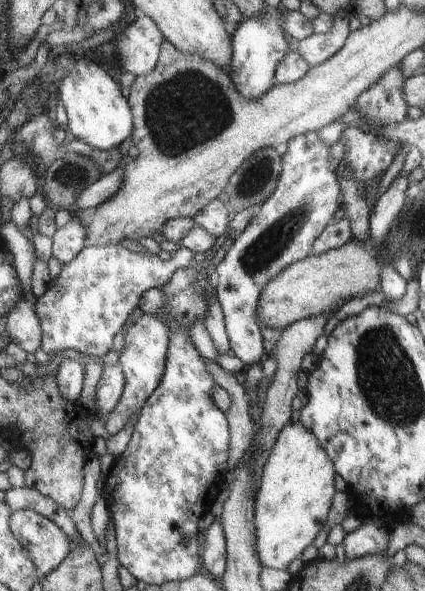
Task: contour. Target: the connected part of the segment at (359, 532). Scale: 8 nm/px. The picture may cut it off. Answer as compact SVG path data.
M362 521L362 525L348 533L342 539L342 547L346 549L346 559L362 559L364 555L378 555L386 551L388 537L384 531L378 531L380 523Z

